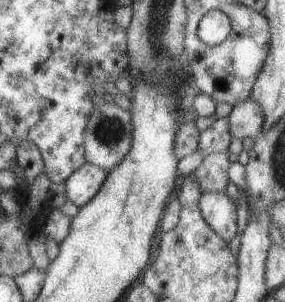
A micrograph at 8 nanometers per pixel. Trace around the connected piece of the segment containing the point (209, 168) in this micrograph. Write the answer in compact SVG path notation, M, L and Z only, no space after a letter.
M228 153L205 155L200 165L192 171L200 193L226 193L229 167Z

